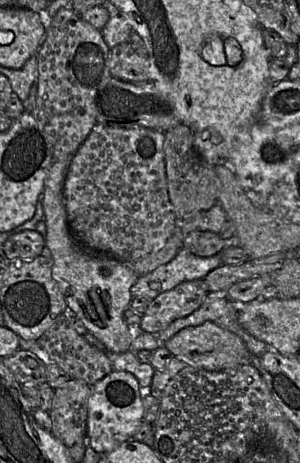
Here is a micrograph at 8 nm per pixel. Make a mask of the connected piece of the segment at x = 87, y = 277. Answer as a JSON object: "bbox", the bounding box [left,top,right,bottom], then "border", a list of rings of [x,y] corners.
{"bbox":[43,159,139,353],"border":[[[71,159],[54,161],[43,190],[43,210],[46,222],[45,244],[51,252],[53,274],[63,284],[67,306],[82,321],[85,328],[105,347],[115,353],[131,350],[132,333],[124,319],[124,311],[133,298],[131,287],[139,276],[131,264],[111,256],[96,256],[82,250],[74,241],[67,222],[64,182]]]}

